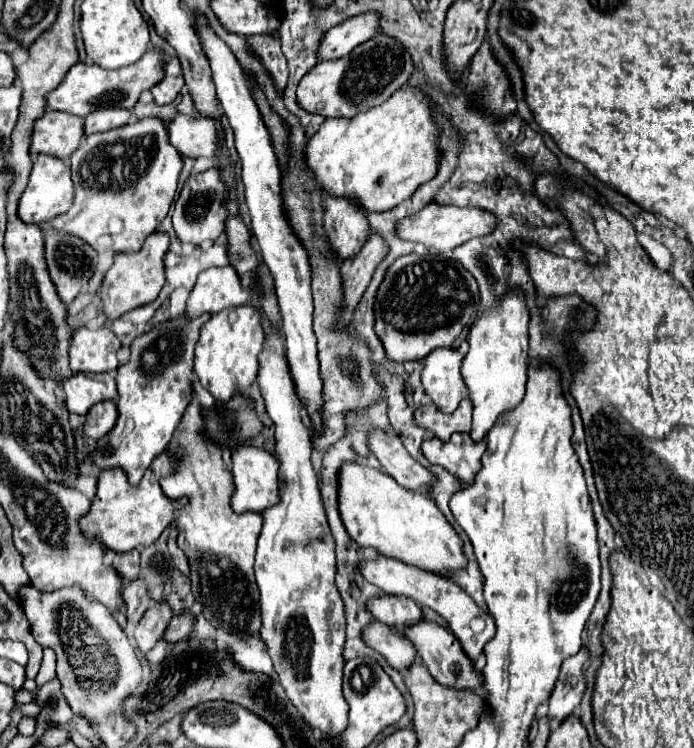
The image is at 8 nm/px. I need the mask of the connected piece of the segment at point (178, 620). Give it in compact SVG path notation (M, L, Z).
M182 612L178 616L172 616L172 620L170 620L162 638L166 642L178 642L182 638L188 638L194 624L196 624L196 614L194 612Z

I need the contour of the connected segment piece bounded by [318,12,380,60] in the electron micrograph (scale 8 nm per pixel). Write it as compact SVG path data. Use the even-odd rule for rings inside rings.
M364 12L362 16L352 16L350 20L330 28L320 42L318 58L336 60L346 56L358 44L370 40L374 34L378 34L378 18L378 12Z

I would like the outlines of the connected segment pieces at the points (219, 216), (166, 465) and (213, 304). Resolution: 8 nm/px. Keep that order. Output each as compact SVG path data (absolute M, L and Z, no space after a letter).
M210 168L202 174L196 174L196 176L190 176L176 200L176 206L174 206L174 216L172 216L172 222L174 222L174 230L178 234L178 238L182 242L192 242L196 246L200 246L204 240L216 240L224 228L226 228L226 188L222 188L222 178L218 176L218 168Z
M164 452L154 458L144 478L136 486L128 484L126 472L122 472L122 468L102 470L98 476L98 492L94 496L92 508L80 520L84 534L92 538L98 536L98 540L114 552L128 552L132 548L150 546L152 542L156 542L164 528L176 518L176 510L182 508L182 504L174 504L166 500L166 496L162 496L162 476L170 476L170 456L166 456Z
M208 268L200 272L196 286L188 298L186 310L190 318L196 318L204 312L216 314L226 308L248 304L252 298L254 292L240 284L238 272L234 272L234 268Z

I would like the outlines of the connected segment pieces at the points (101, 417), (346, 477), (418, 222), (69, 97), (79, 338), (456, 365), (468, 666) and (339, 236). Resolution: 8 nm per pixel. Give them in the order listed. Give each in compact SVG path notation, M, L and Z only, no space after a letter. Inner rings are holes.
M106 400L100 404L94 404L90 408L90 412L86 414L86 422L84 422L84 434L92 440L100 440L102 436L106 436L118 420L118 412L116 412L116 404Z
M344 464L340 472L338 500L344 526L358 544L370 546L382 556L390 556L402 560L404 564L418 566L426 572L438 572L442 576L466 566L462 548L464 542L438 510L434 500L426 494L414 494L402 488L384 472L358 464Z
M430 202L414 216L400 220L400 224L396 226L396 232L404 240L422 242L430 246L432 250L448 252L448 250L454 250L458 244L464 244L470 238L488 236L488 232L494 232L494 224L498 224L498 220L494 220L494 214L482 212L482 208L468 208L468 206L458 208L458 206L442 206L442 204Z
M148 48L146 54L138 62L118 68L118 70L104 70L98 64L78 62L68 70L68 74L64 76L60 86L48 94L48 108L60 110L66 114L76 114L82 118L88 116L92 110L108 108L108 106L130 110L130 108L134 108L134 104L138 102L138 96L144 90L150 90L154 84L158 84L158 80L162 80L162 76L164 76L162 60L164 60L162 50Z
M80 328L72 336L70 344L70 368L72 372L110 372L118 368L118 350L122 348L120 340L110 332L108 328L100 330L90 330L90 328Z
M436 348L424 360L422 384L426 388L426 394L446 414L454 412L458 408L458 404L466 398L466 384L462 384L462 374L460 374L462 360L464 360L464 354L460 350L452 350L452 348Z
M422 620L414 626L404 628L404 632L412 640L412 644L416 646L418 656L422 658L422 662L426 664L426 668L434 676L434 680L438 680L440 684L444 684L448 688L458 688L458 690L478 690L480 686L484 686L482 674L474 668L472 660L466 656L460 642L456 640L456 636L450 630L440 628L436 622Z
M326 196L324 206L324 228L338 258L346 260L358 254L370 232L370 226L366 224L368 212L364 208L354 208L346 196Z

